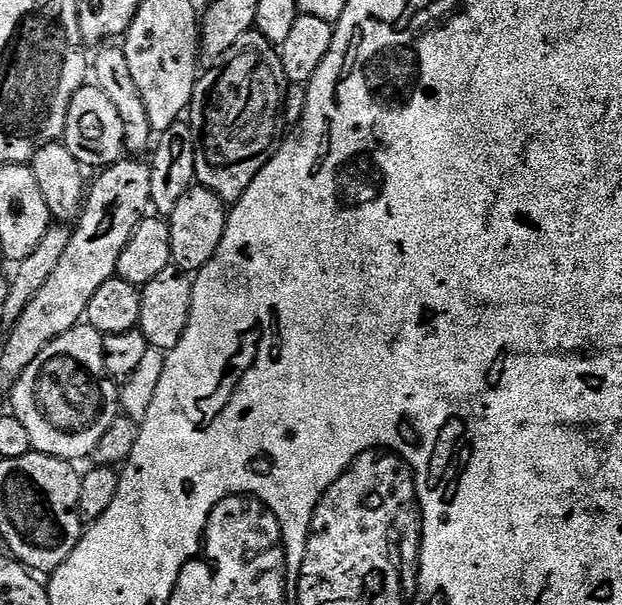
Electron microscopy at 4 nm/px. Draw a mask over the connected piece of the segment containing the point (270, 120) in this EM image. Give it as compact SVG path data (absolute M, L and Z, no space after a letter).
M255 30L242 34L234 42L223 58L222 66L205 71L197 79L190 117L199 140L196 146L196 184L199 187L210 189L225 202L238 201L242 194L246 194L250 182L258 178L266 162L270 162L270 158L278 151L276 135L282 129L284 93L288 83L277 45L266 42L266 38L262 38L262 34Z

